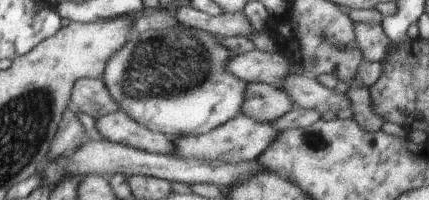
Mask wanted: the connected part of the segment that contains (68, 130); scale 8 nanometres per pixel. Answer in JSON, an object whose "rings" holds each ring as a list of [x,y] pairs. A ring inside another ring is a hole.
{"rings":[[[71,106],[63,115],[61,130],[57,131],[46,160],[54,161],[60,156],[73,152],[87,139],[84,126],[76,113],[76,110]]]}

